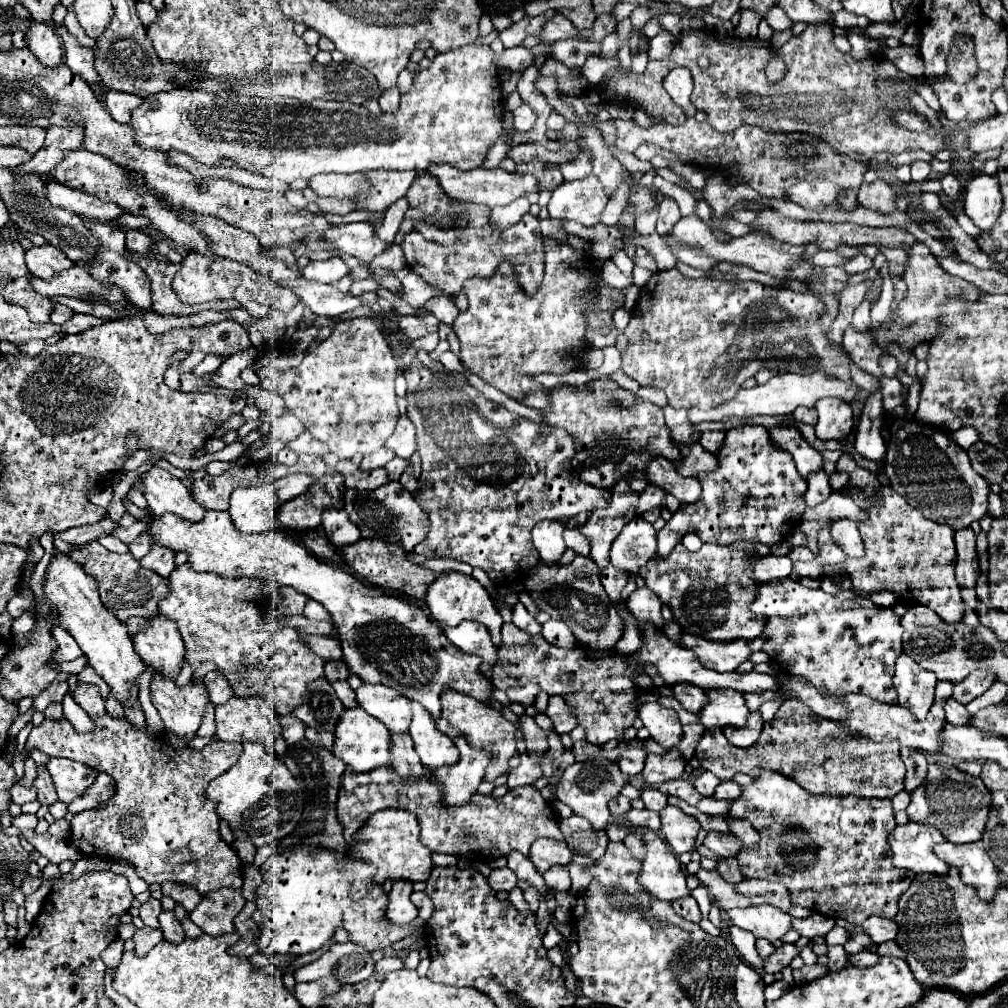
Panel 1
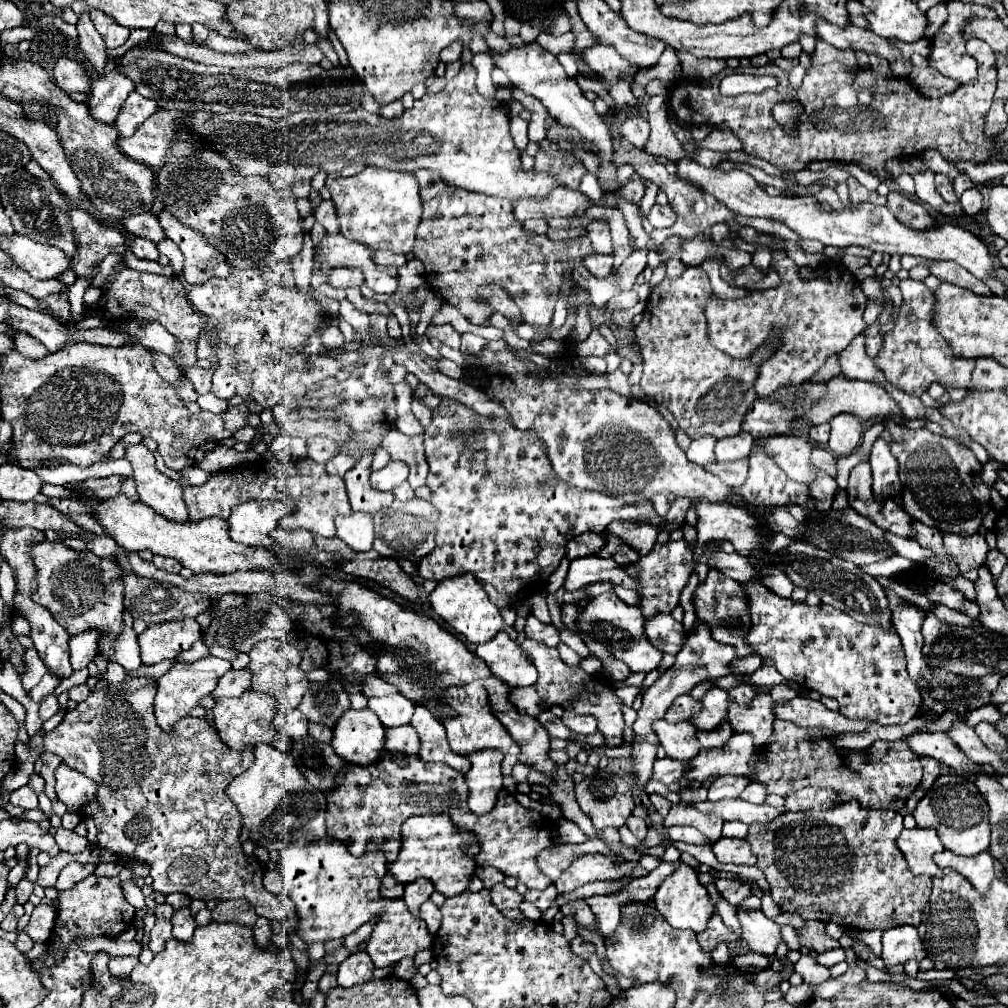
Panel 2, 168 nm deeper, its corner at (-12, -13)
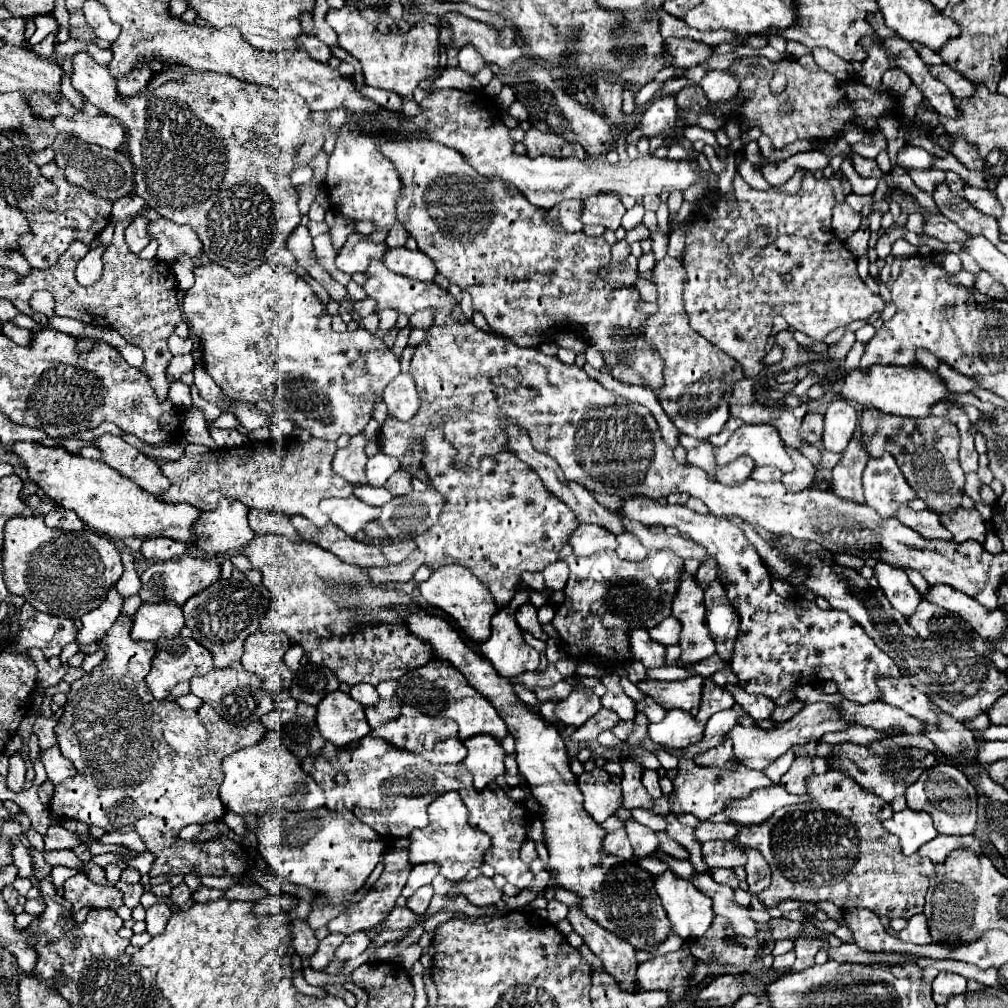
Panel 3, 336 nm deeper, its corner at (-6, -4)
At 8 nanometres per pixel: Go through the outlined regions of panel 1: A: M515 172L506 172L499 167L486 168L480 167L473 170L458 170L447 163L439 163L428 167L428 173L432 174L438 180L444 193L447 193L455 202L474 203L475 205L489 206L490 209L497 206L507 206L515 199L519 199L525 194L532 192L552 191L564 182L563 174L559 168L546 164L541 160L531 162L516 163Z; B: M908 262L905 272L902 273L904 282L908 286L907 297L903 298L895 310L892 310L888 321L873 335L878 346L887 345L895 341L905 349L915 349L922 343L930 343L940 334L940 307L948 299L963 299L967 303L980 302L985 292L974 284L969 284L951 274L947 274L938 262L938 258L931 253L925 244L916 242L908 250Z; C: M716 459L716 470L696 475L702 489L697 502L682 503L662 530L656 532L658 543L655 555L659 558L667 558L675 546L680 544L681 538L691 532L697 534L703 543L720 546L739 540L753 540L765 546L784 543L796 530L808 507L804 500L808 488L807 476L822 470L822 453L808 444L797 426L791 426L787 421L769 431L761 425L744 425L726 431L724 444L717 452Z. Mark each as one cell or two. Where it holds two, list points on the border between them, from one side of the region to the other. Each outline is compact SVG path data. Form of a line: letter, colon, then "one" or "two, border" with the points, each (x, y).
A: two, border (515, 172), (530, 173), (538, 181), (538, 188), (540, 190)
B: one
C: two, border (769, 431), (770, 439), (792, 457), (796, 470), (805, 479)

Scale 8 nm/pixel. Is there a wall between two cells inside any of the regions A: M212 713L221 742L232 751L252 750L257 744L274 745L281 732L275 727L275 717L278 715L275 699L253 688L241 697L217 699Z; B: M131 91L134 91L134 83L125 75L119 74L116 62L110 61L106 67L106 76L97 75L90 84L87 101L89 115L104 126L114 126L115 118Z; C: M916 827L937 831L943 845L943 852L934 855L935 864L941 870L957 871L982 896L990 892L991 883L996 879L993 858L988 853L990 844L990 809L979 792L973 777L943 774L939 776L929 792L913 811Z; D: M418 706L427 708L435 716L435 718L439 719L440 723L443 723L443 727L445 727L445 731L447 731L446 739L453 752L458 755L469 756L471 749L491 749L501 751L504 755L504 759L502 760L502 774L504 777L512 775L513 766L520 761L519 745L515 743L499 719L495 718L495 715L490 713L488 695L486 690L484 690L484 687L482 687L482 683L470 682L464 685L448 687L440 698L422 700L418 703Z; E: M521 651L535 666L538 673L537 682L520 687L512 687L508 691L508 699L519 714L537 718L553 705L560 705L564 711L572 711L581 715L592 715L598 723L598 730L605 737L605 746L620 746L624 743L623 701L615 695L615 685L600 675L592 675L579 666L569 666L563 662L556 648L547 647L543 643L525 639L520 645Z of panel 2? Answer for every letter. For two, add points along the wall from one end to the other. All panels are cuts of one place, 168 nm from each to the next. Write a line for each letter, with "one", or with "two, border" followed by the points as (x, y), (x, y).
A: one
B: one
C: two, border (944, 850), (948, 849), (956, 854), (965, 856), (971, 856), (987, 850)
D: one
E: one

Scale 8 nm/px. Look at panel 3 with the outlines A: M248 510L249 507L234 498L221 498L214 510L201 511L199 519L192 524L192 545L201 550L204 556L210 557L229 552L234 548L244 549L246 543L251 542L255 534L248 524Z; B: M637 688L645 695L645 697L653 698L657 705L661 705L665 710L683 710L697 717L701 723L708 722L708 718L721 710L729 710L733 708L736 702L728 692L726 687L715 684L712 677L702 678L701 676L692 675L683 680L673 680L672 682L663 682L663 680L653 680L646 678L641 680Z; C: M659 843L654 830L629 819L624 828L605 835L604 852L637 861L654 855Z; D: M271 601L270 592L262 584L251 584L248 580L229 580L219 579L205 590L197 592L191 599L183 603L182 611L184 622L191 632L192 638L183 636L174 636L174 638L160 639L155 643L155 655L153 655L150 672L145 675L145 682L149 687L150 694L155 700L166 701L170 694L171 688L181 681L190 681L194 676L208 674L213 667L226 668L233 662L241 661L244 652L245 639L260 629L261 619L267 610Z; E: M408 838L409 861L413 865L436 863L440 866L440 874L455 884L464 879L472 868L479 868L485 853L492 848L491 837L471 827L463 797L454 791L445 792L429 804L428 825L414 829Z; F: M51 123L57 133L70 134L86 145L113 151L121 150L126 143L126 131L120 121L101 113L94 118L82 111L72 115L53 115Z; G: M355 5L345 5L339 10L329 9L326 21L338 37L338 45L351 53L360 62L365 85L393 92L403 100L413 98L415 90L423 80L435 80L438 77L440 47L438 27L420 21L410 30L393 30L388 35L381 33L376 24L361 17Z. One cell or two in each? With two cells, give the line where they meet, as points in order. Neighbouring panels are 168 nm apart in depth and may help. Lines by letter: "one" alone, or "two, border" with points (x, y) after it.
A: one
B: two, border (704, 679), (700, 698), (696, 716)
C: two, border (624, 827), (632, 847), (632, 858)
D: two, border (192, 638), (198, 641), (211, 654), (214, 666)
E: one
F: one
G: one

